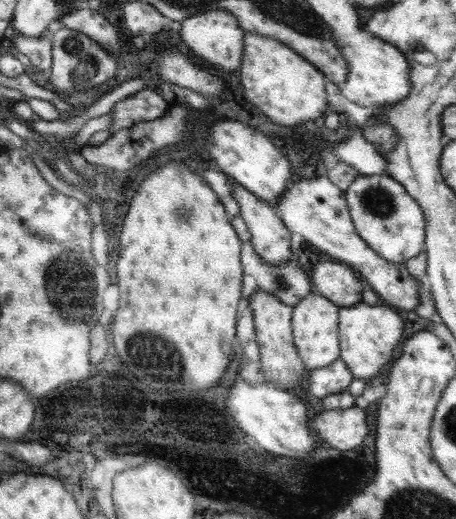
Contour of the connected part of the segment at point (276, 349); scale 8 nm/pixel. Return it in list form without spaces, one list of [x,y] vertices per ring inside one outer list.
[[[259,288],[250,296],[248,306],[250,306],[254,318],[256,340],[259,344],[259,364],[265,381],[274,384],[285,392],[287,392],[285,390],[287,386],[281,386],[281,384],[295,384],[299,380],[306,381],[308,371],[303,365],[293,341],[293,307],[281,302],[273,296],[273,293],[269,294],[269,292]]]

